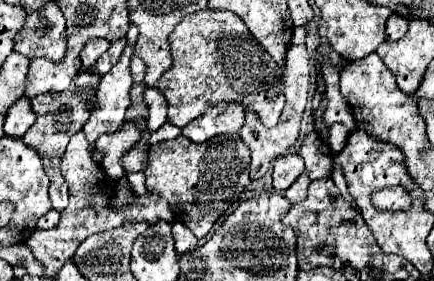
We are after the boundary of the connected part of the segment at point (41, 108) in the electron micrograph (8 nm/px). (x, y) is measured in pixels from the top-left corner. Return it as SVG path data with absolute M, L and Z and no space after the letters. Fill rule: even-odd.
M82 71L76 75L76 79L72 81L72 85L66 91L56 93L56 95L38 95L36 99L32 99L32 107L36 109L38 119L26 131L26 135L22 139L26 145L34 147L48 161L48 163L44 163L44 169L46 169L46 175L50 177L50 201L56 211L62 211L68 205L68 187L66 187L66 181L60 171L60 159L64 155L64 149L66 149L70 137L74 133L78 133L88 119L88 107L92 105L92 99L96 97L96 83L100 83L100 77L96 73Z

